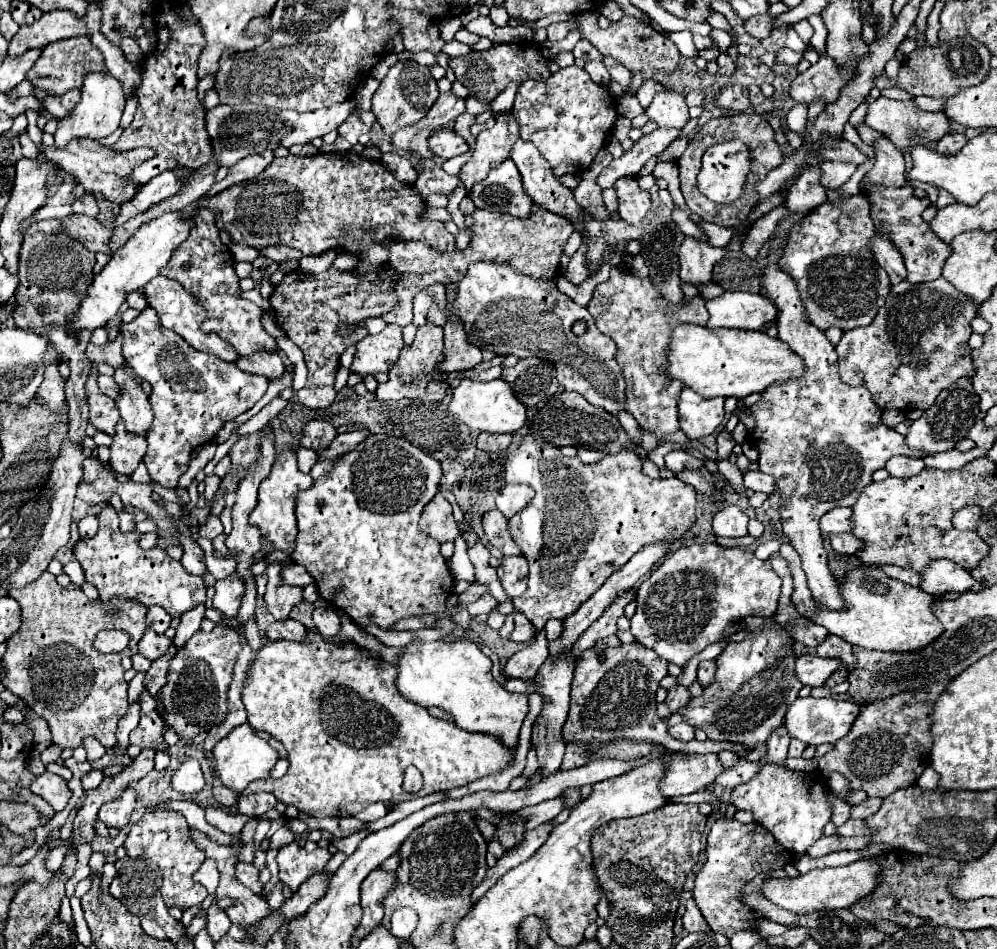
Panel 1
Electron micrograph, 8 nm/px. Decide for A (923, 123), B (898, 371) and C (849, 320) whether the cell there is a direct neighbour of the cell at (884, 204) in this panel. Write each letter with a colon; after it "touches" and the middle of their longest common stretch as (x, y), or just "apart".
A: apart
B: touches (923, 281)
C: touches (869, 210)

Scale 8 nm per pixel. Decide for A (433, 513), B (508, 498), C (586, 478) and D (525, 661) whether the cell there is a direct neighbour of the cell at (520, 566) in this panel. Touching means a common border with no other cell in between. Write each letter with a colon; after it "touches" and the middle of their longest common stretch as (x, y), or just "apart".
A: apart
B: apart
C: touches (528, 577)
D: apart

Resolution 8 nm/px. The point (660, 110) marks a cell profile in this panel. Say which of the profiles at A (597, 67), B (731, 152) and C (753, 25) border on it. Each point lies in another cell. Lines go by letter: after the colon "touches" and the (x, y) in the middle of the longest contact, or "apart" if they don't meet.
A: apart
B: apart
C: apart

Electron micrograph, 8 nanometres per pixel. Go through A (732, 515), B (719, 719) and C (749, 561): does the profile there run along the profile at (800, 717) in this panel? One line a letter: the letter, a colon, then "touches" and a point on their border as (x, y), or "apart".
A: apart
B: touches (788, 707)
C: apart

